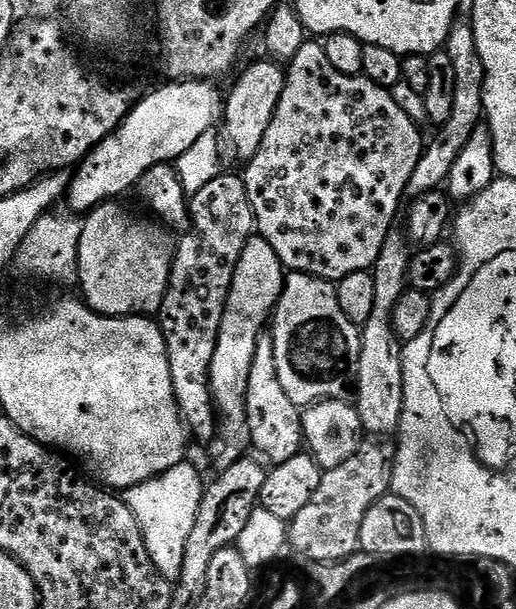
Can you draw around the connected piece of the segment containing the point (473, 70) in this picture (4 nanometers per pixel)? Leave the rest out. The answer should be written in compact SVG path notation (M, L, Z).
M455 20L450 28L444 51L452 59L452 67L456 70L456 92L452 98L452 115L448 115L448 123L437 126L434 138L429 138L428 144L423 148L420 163L416 163L416 171L412 171L410 189L415 194L425 195L431 191L438 191L449 182L452 163L456 163L456 155L464 149L464 143L476 131L476 127L483 124L484 110L482 108L482 88L486 72L484 63L480 59L480 51L476 51L476 35L474 26L469 20Z

